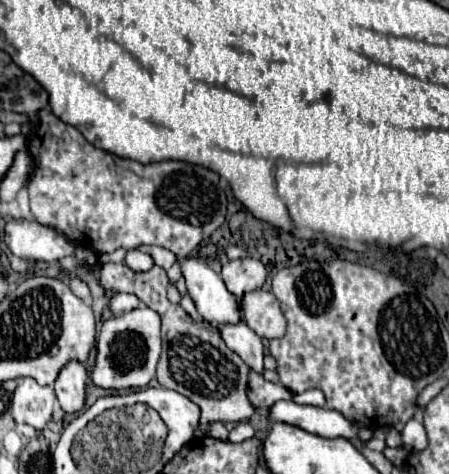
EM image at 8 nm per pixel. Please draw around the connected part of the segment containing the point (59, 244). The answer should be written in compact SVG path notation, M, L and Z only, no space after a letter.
M9 219L5 225L5 243L15 257L31 261L57 261L73 255L75 249L63 233L55 233L55 229L29 219Z

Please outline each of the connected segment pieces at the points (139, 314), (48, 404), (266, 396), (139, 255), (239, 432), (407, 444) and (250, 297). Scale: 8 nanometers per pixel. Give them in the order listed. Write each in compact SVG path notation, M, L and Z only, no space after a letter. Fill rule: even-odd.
M141 305L125 315L115 315L103 321L95 345L95 363L91 371L93 385L101 389L139 389L155 377L155 367L161 355L161 319Z
M31 377L19 379L19 385L13 393L13 419L17 423L27 423L35 429L43 429L53 413L55 391L49 385L39 385Z
M253 373L249 375L249 391L247 391L249 399L253 405L273 405L279 399L291 399L291 391L277 385L277 383L269 383L265 381L261 375ZM273 399L273 401L271 401Z
M139 249L127 251L127 255L125 255L125 263L127 263L133 271L149 271L149 269L153 267L153 259L151 259L147 253L139 251Z
M237 425L237 427L233 427L231 431L229 431L229 441L231 443L241 443L241 441L245 441L245 439L251 439L255 435L255 431L253 431L253 427L251 425Z
M411 419L407 421L407 425L401 431L403 437L403 447L407 451L423 451L427 447L427 435L425 435L425 427L419 419Z
M251 291L245 293L243 301L245 323L263 339L279 339L287 331L287 321L281 311L279 299L271 291Z

